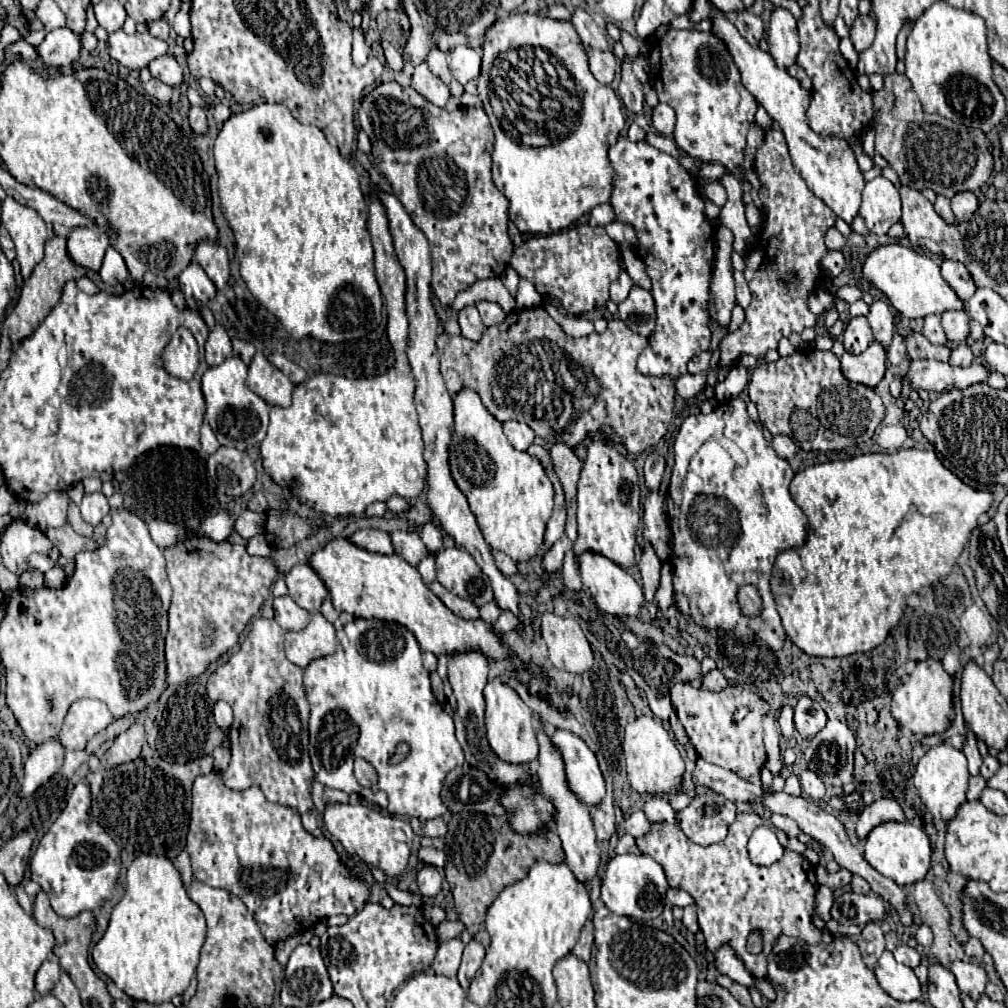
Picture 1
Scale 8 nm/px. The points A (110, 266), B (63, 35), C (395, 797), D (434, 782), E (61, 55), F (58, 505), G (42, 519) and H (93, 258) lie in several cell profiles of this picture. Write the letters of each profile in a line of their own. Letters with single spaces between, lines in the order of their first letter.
A
B E
C D
F G
H

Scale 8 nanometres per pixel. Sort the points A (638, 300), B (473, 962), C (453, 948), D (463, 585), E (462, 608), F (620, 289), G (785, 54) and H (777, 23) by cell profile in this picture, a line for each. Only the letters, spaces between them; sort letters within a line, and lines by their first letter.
A
B
C
D
E
F
G H

